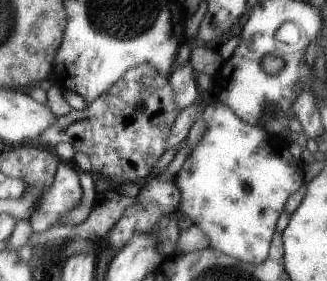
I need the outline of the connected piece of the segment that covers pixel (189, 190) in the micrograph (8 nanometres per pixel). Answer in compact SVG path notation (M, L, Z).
M212 101L205 105L201 116L206 122L205 133L194 146L191 155L185 159L174 181L181 195L175 216L189 217L192 223L207 235L209 248L247 263L262 263L268 260L275 223L283 213L287 199L295 191L299 191L299 187L304 183L306 158L293 157L290 153L291 143L287 139L281 135L269 134L261 122L250 125L243 121L225 103Z

